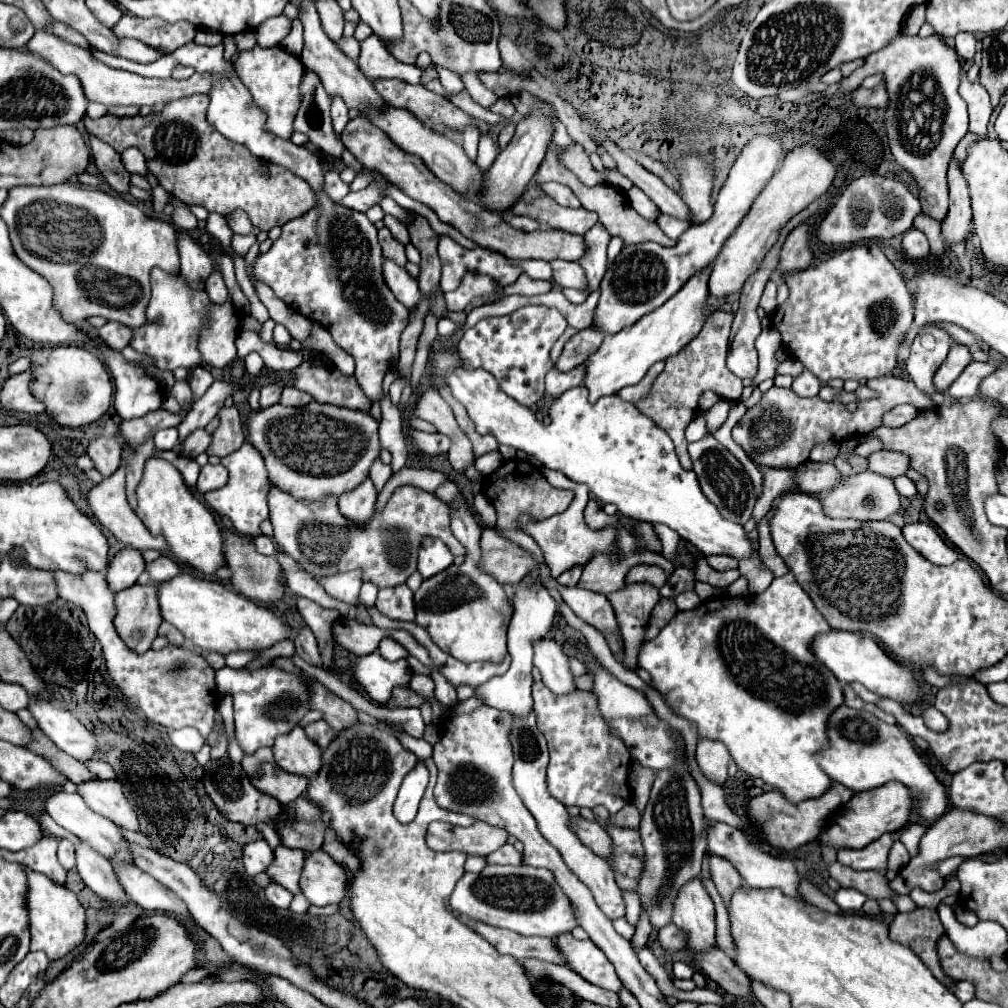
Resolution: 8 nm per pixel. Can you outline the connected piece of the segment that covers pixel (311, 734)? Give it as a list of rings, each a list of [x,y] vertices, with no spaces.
[[[315,721],[315,723],[309,723],[309,725],[305,727],[305,733],[307,733],[307,737],[309,737],[315,745],[321,745],[321,749],[323,749],[325,745],[329,745],[329,741],[333,739],[333,733],[335,733],[335,731],[331,731],[329,725],[325,725],[325,721]]]

